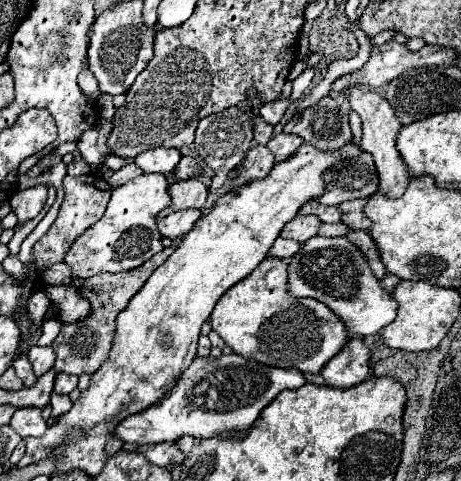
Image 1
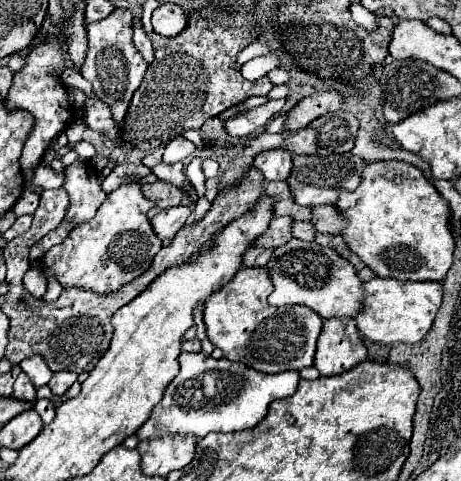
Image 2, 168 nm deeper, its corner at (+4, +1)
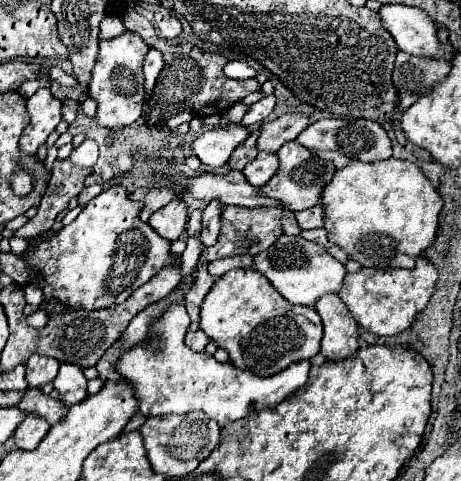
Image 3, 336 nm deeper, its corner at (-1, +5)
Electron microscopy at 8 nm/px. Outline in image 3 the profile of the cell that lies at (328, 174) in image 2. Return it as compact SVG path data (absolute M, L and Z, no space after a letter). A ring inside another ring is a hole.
M287 142L283 148L279 148L279 172L261 188L265 196L281 200L283 206L287 206L289 210L305 210L311 206L319 204L319 198L323 194L323 186L327 182L331 182L333 174L335 174L335 164L329 160L319 158L317 154L313 154L309 148L301 146L299 142Z

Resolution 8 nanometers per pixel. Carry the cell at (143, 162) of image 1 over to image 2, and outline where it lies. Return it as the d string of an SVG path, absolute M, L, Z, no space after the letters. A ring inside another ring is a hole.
M176 136L176 138L172 138L170 144L166 146L162 160L168 162L168 164L174 164L174 162L180 162L180 160L186 160L188 156L192 156L194 150L196 150L196 146L194 146L190 140L186 140L186 138L182 138L182 136Z

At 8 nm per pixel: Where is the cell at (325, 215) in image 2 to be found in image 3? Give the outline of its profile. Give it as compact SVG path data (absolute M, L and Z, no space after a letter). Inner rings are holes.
M313 206L313 208L297 212L297 222L303 230L321 228L323 226L323 206Z

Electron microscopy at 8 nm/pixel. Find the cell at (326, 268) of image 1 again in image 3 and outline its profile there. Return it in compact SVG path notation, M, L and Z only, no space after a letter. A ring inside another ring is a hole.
M279 236L265 252L255 256L253 268L259 270L267 280L273 284L273 288L291 304L303 304L303 306L315 306L317 300L323 294L339 292L345 280L345 266L331 258L327 250L321 250L317 242L307 242L301 236Z

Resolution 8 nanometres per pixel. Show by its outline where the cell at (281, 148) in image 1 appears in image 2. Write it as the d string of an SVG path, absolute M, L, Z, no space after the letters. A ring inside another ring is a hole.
M266 150L258 154L254 168L264 180L286 180L292 170L292 154L286 154L286 150Z

